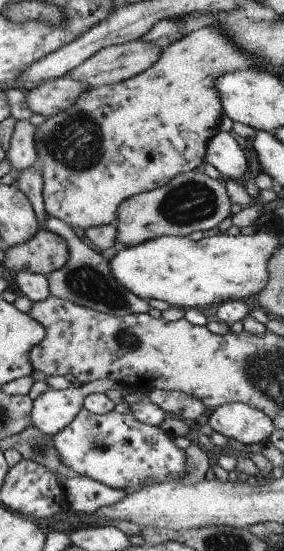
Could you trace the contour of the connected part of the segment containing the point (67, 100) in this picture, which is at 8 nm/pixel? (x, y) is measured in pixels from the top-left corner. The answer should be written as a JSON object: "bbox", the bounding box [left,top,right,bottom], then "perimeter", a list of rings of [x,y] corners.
{"bbox":[24,75,91,117],"perimeter":[[[64,75],[39,82],[37,87],[24,95],[27,106],[35,114],[50,117],[70,107],[89,88],[91,87],[85,88],[78,80]]]}

